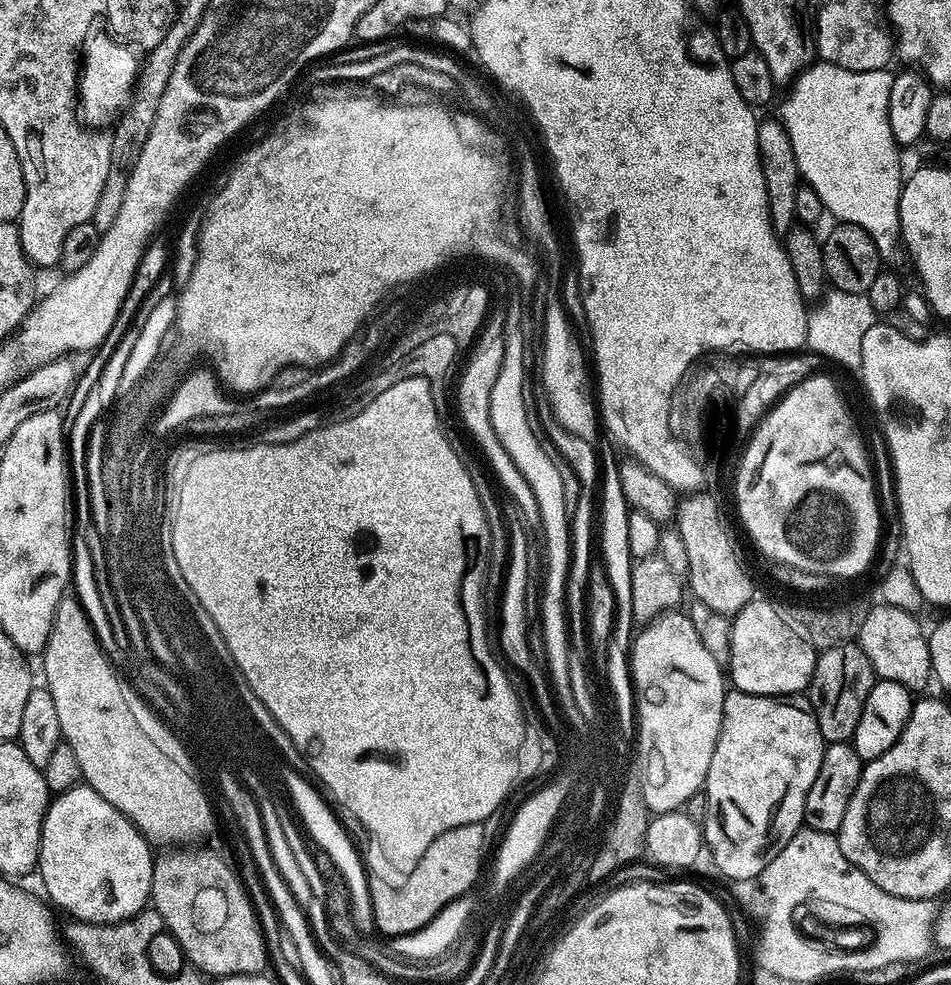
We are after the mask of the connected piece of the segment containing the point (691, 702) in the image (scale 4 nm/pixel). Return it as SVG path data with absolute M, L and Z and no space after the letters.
M673 610L641 627L635 633L630 649L630 684L634 689L635 715L638 717L638 744L646 750L648 758L648 786L656 784L656 752L654 742L664 742L662 778L664 786L656 786L656 794L664 792L664 812L679 812L694 794L698 794L706 782L710 770L710 758L714 758L714 746L722 726L726 676L721 661L716 660L698 638L692 620L680 610Z

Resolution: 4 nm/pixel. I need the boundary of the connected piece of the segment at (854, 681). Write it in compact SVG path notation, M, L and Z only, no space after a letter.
M859 643L839 644L823 649L816 657L812 681L806 689L806 699L816 715L818 730L825 745L847 744L858 730L858 718L862 718L862 706L870 698L870 690L877 682L877 674L870 666L870 658L860 649Z

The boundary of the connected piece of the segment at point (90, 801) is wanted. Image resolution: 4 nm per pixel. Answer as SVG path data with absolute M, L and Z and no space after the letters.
M81 782L49 803L38 877L48 891L47 899L69 912L73 921L117 924L145 911L152 894L153 863L153 849L142 833L87 784Z

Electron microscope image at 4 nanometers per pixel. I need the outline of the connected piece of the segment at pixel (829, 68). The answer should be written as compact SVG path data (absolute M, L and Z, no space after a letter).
M813 62L796 77L794 83L787 89L788 97L784 100L778 112L779 119L785 126L786 134L789 135L790 143L794 150L794 157L797 158L797 166L800 171L803 183L809 184L814 190L814 194L818 194L818 198L822 198L822 206L825 213L833 221L841 224L853 224L862 230L866 230L866 234L870 234L870 238L874 242L874 246L880 252L881 261L888 262L896 256L896 240L901 239L900 235L900 189L902 187L902 175L900 176L900 152L901 145L896 143L894 134L890 130L890 86L892 85L893 73L888 68L879 68L878 70L846 70L842 66L834 66L833 64L825 64L823 62Z

